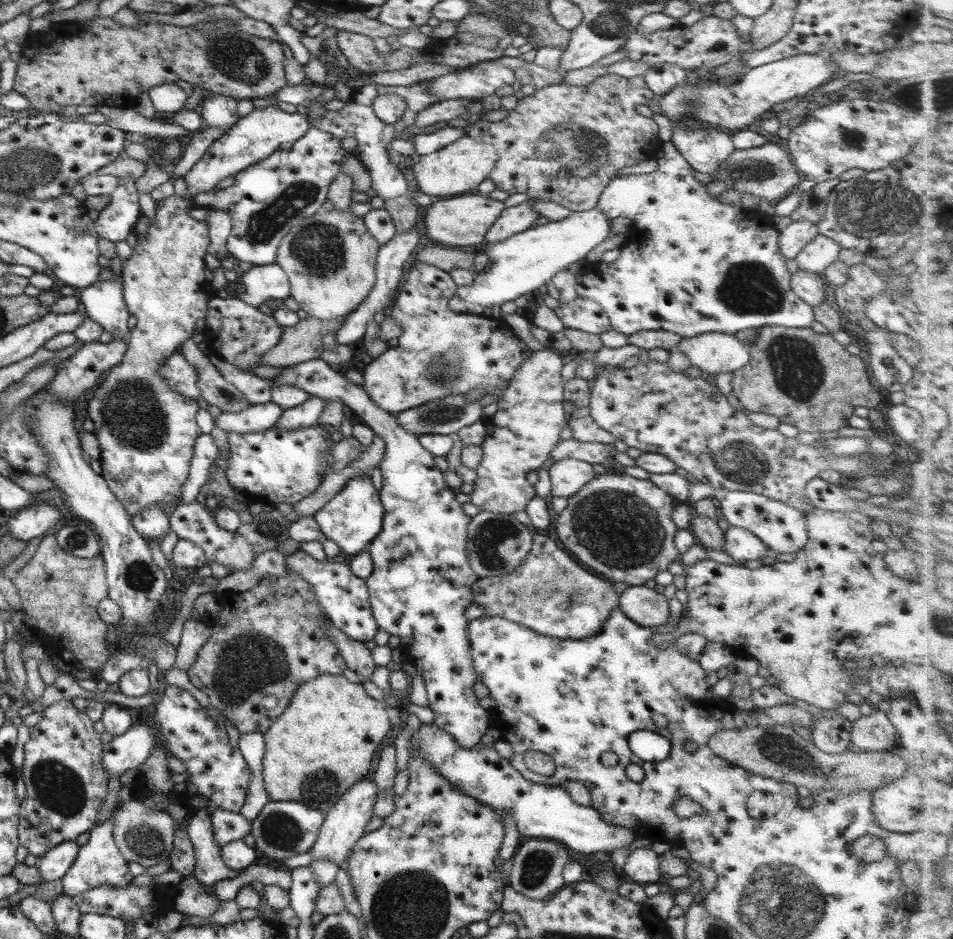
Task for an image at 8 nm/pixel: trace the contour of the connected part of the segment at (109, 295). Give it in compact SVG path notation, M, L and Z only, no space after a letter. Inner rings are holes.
M118 276L114 280L97 280L79 290L76 295L86 317L99 324L115 340L126 338L127 341L129 315L121 289L121 276Z

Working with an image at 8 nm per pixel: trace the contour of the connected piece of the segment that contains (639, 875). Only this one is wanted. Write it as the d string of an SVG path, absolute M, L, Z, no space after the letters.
M649 845L631 850L622 866L623 874L640 885L659 883L660 855Z

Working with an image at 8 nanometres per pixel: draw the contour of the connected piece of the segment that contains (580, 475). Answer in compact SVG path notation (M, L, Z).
M561 459L554 462L548 469L551 483L549 497L559 496L568 499L575 494L595 476L592 466L575 459Z

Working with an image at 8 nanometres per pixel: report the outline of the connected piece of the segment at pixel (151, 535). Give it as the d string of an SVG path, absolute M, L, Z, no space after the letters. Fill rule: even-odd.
M153 503L143 507L139 513L130 516L133 528L143 537L146 542L150 540L162 540L167 532L168 518L167 513L159 503Z

